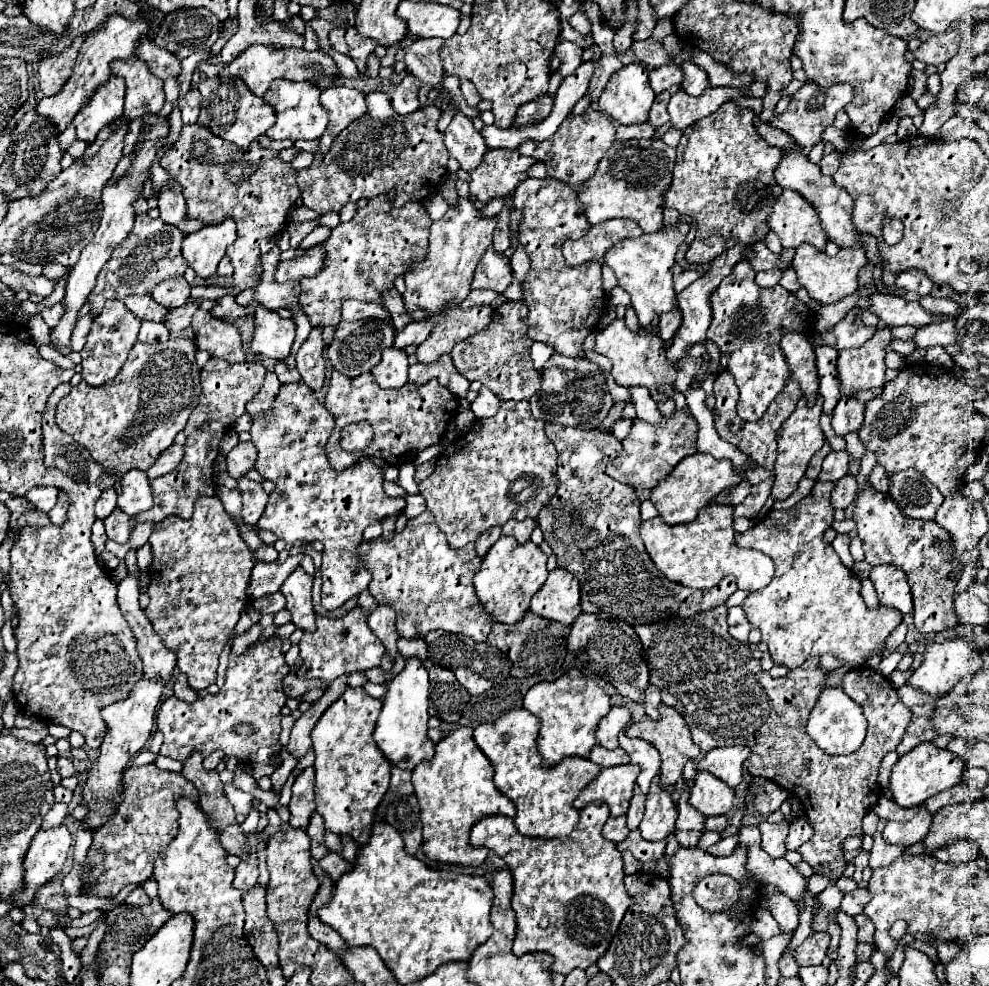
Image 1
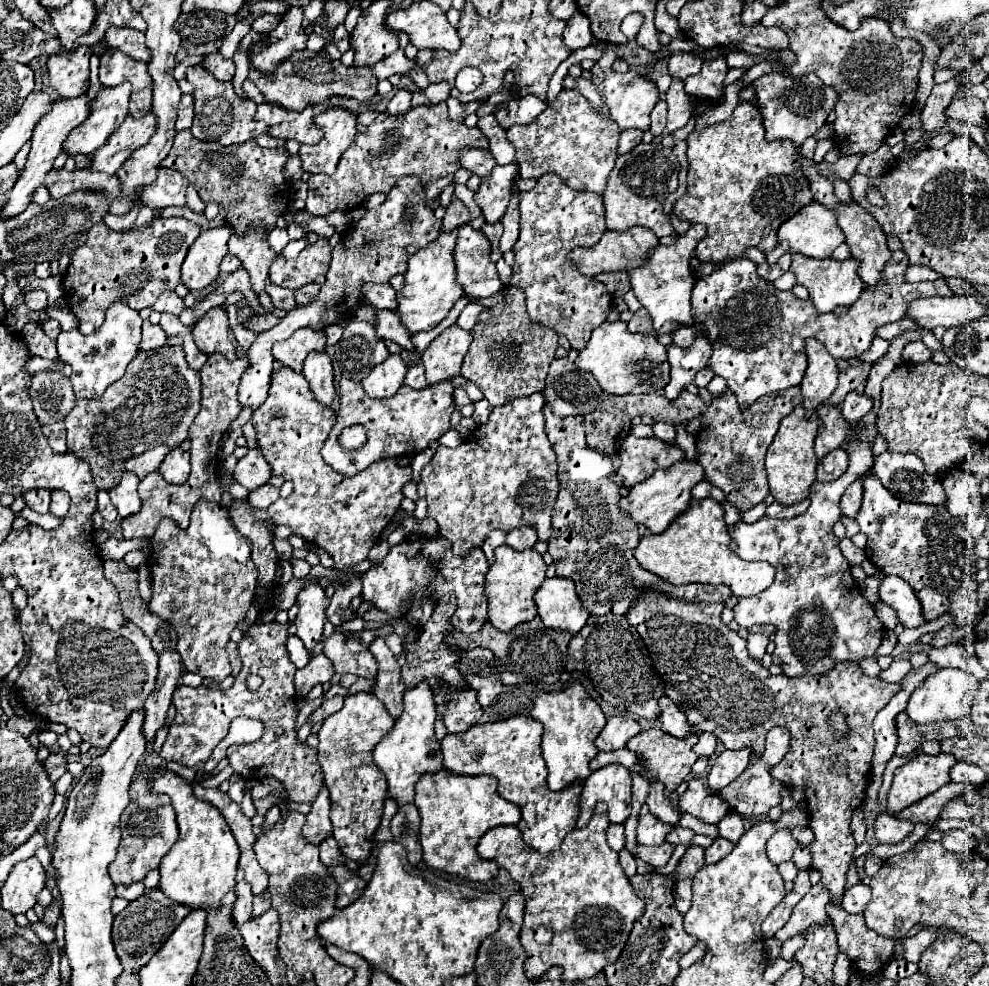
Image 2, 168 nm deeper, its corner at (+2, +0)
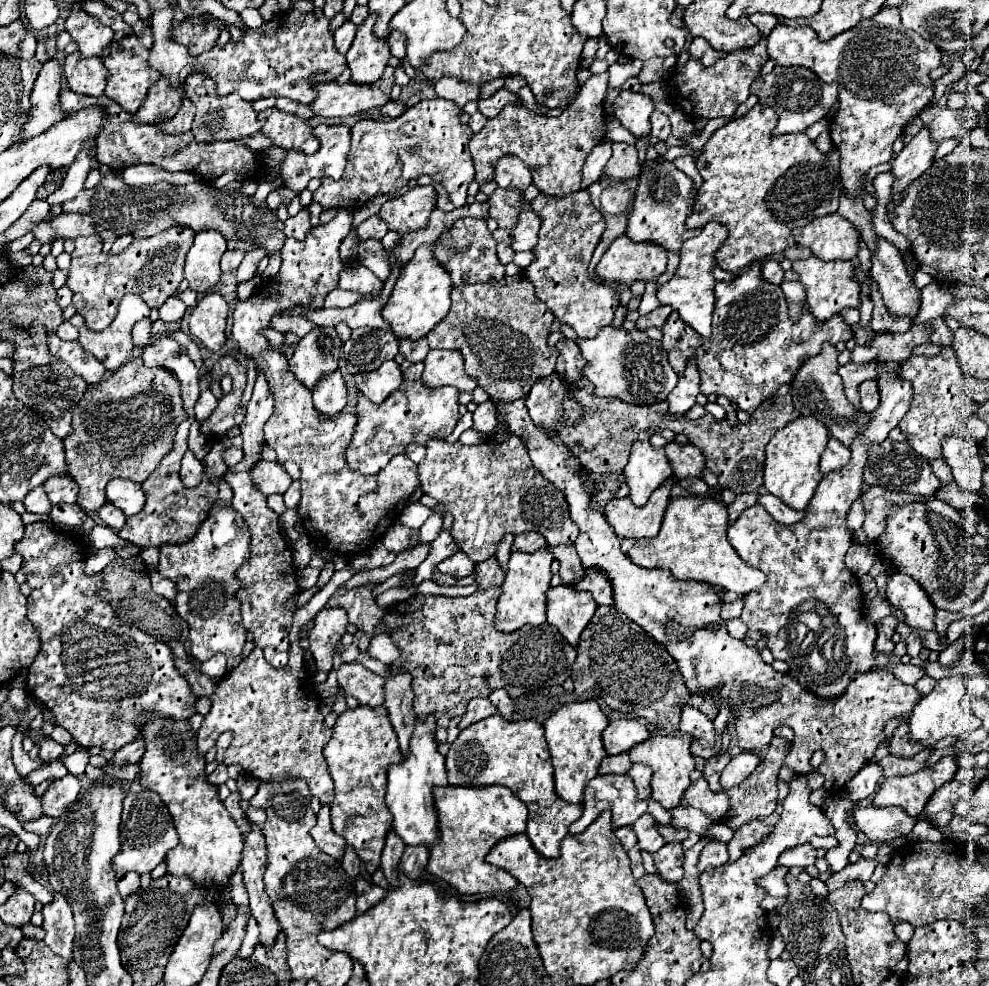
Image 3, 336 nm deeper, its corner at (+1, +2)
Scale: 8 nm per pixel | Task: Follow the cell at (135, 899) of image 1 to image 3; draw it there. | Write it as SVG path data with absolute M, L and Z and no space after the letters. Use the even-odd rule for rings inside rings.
M126 873L126 875L118 877L118 891L122 897L128 897L138 887L140 887L140 875L138 873Z

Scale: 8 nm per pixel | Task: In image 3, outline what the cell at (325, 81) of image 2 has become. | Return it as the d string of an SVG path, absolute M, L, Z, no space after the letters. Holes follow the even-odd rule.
M386 67L382 77L370 85L318 81L314 83L314 101L308 105L314 115L322 117L346 117L370 107L382 107L390 101L390 89L394 85L394 67Z

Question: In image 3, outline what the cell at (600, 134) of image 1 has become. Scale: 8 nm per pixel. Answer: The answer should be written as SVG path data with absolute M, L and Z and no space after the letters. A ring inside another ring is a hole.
M608 73L592 75L576 93L576 99L558 115L544 117L520 105L506 105L498 117L488 119L480 133L470 139L470 155L476 167L476 181L484 183L492 177L492 165L498 157L510 153L522 159L532 173L532 181L544 195L564 197L580 191L582 165L590 151L606 139L606 123L602 101L608 89Z

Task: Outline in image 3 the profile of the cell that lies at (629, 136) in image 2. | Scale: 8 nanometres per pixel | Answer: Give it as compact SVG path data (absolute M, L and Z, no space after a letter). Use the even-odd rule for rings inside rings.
M614 143L612 157L604 167L604 173L612 179L630 179L638 175L638 153L634 145L628 143Z

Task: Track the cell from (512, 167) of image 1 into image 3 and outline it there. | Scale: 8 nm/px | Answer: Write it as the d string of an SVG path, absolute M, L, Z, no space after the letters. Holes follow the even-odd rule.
M496 189L488 197L488 215L496 219L500 229L514 229L516 215L520 211L520 191Z

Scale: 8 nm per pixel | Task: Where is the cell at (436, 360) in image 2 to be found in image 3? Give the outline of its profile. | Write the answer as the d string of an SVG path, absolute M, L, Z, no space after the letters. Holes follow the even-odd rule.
M458 349L452 351L430 351L424 359L422 383L426 387L454 385L460 391L474 391L476 381L464 371L464 357Z

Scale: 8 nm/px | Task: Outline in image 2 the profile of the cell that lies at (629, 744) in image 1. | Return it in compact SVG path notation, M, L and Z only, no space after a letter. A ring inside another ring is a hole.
M651 781L651 791L649 791L649 797L647 797L647 805L649 805L649 811L653 811L653 815L657 819L661 819L663 823L669 823L671 827L675 827L683 817L679 811L673 809L671 801L663 795L663 785L659 781Z

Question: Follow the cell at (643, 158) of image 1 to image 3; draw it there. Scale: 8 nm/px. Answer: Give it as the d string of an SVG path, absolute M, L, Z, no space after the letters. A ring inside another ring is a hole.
M656 157L652 167L642 165L638 175L638 189L634 191L634 205L632 211L628 213L626 235L632 241L652 241L656 245L662 245L664 249L678 253L680 245L686 239L700 233L700 229L688 229L684 225L694 203L690 189L692 179L686 177L682 171L678 171L672 161L660 161L660 157Z

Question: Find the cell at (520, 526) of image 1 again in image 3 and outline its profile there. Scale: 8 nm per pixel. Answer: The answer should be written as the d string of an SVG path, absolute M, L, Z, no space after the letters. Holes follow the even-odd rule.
M536 531L516 535L516 539L514 539L514 549L524 551L524 553L534 553L534 551L538 551L542 547L546 547L546 541Z

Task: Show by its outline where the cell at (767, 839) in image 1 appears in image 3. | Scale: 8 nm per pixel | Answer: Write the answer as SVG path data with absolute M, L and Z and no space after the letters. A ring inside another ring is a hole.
M808 843L786 849L778 859L778 863L786 867L808 867L814 865L814 861L816 861L816 851Z

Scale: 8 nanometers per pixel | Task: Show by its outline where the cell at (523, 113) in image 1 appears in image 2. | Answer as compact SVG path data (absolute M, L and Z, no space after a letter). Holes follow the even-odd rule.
M525 95L521 99L511 97L509 101L495 107L495 117L503 129L509 129L511 125L531 123L541 111L545 111L545 107L547 103L533 95Z

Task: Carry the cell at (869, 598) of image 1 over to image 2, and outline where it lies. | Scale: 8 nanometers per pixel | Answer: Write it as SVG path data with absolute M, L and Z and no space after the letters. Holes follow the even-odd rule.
M879 601L879 603L875 605L875 615L877 615L879 621L885 625L885 629L895 629L895 625L899 623L899 621L897 621L897 613L895 613L889 605L885 605L883 601Z

